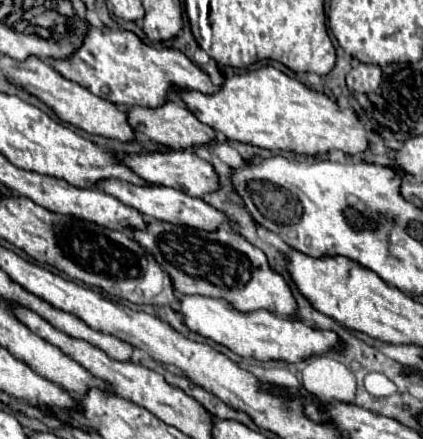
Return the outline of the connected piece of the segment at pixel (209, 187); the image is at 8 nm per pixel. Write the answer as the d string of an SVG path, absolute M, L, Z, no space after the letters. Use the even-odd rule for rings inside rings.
M192 151L128 155L128 157L124 157L122 163L128 165L136 175L140 175L142 179L146 179L148 183L172 187L172 189L178 189L178 191L182 191L186 195L192 195L192 197L204 197L204 195L210 195L210 193L214 193L214 191L220 189L220 175L214 171L214 167L208 161L200 159Z

